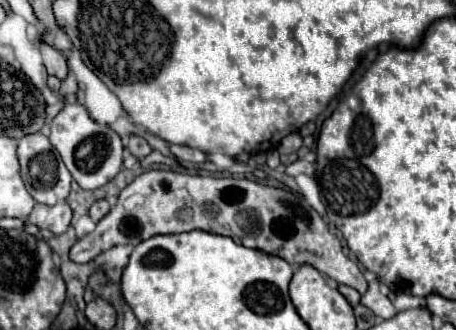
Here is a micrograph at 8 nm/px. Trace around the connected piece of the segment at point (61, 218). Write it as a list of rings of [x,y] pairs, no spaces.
[[[66,202],[56,204],[56,206],[36,204],[32,214],[28,216],[28,222],[36,224],[38,228],[48,228],[54,234],[64,234],[68,230],[70,218],[72,218],[72,210]]]

